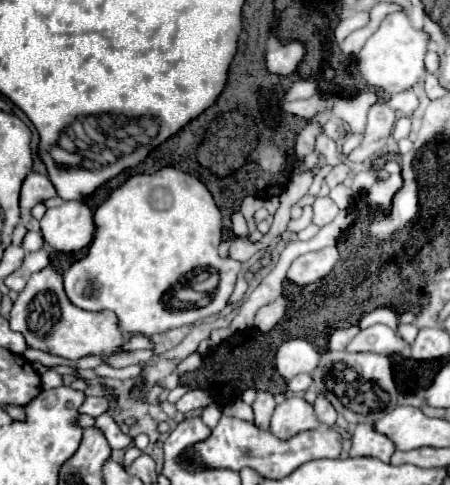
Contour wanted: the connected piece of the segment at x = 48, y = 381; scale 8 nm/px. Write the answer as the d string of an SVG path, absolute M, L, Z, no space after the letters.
M48 370L46 374L42 374L42 388L48 390L48 388L58 388L62 386L62 376L56 374L54 370Z

